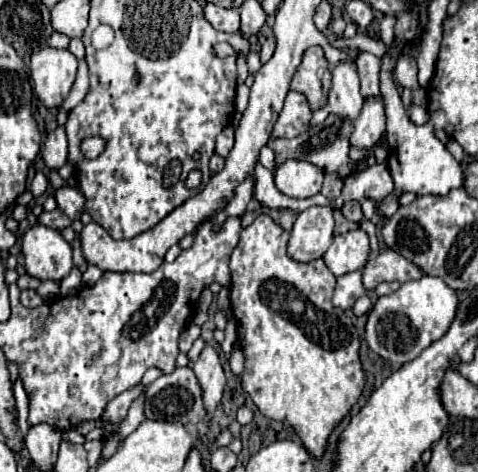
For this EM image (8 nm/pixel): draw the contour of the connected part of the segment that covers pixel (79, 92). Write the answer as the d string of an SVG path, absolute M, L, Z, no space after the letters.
M82 59L78 63L78 70L75 82L68 93L68 99L64 99L64 103L62 103L62 109L66 109L66 111L70 111L72 107L76 107L82 99L84 99L84 95L89 91L89 69L85 59Z

